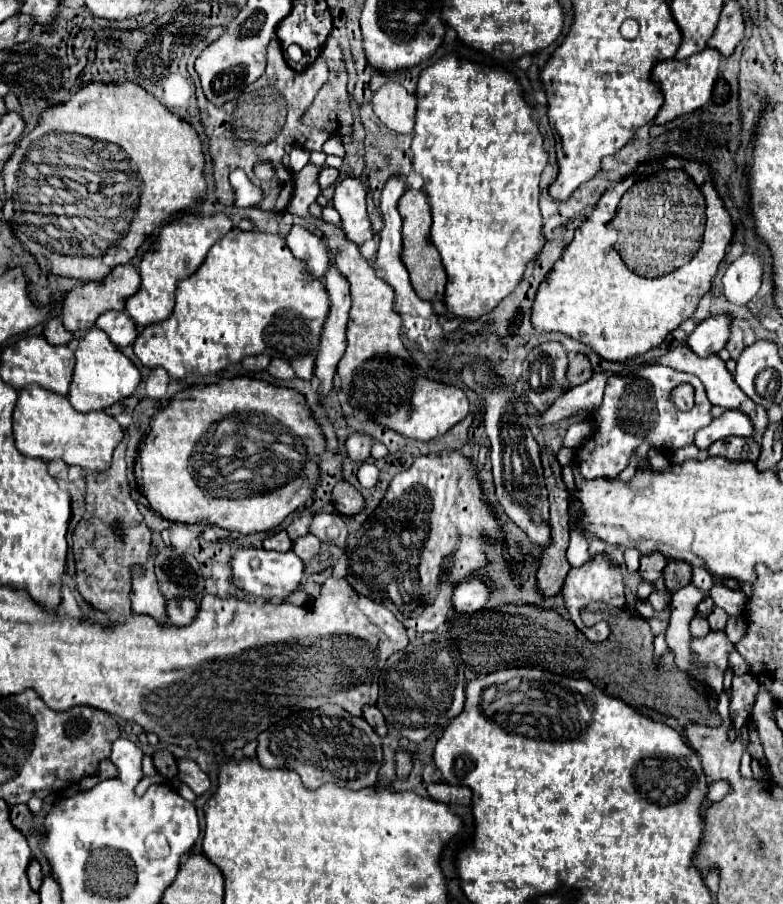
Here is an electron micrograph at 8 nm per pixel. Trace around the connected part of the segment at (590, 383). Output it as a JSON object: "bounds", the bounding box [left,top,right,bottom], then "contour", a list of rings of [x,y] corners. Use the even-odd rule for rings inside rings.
{"bounds":[543,370,617,424],"contour":[[[609,370],[593,372],[593,376],[587,382],[567,390],[543,414],[543,424],[551,424],[551,422],[557,422],[557,420],[563,420],[563,418],[571,418],[573,414],[589,414],[589,410],[593,410],[601,404],[605,382],[607,382],[609,376],[615,376],[615,374],[617,372],[609,372]]]}

